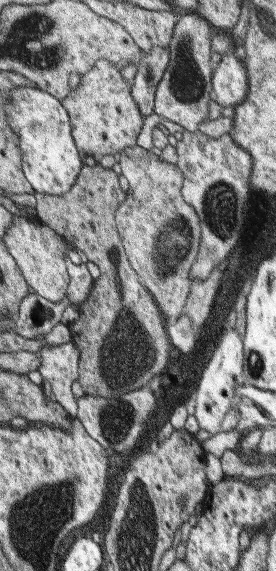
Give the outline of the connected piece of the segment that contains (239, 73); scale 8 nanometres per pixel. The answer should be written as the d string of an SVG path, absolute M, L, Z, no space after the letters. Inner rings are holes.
M226 53L212 71L212 100L223 108L238 105L247 92L244 63L234 53Z

